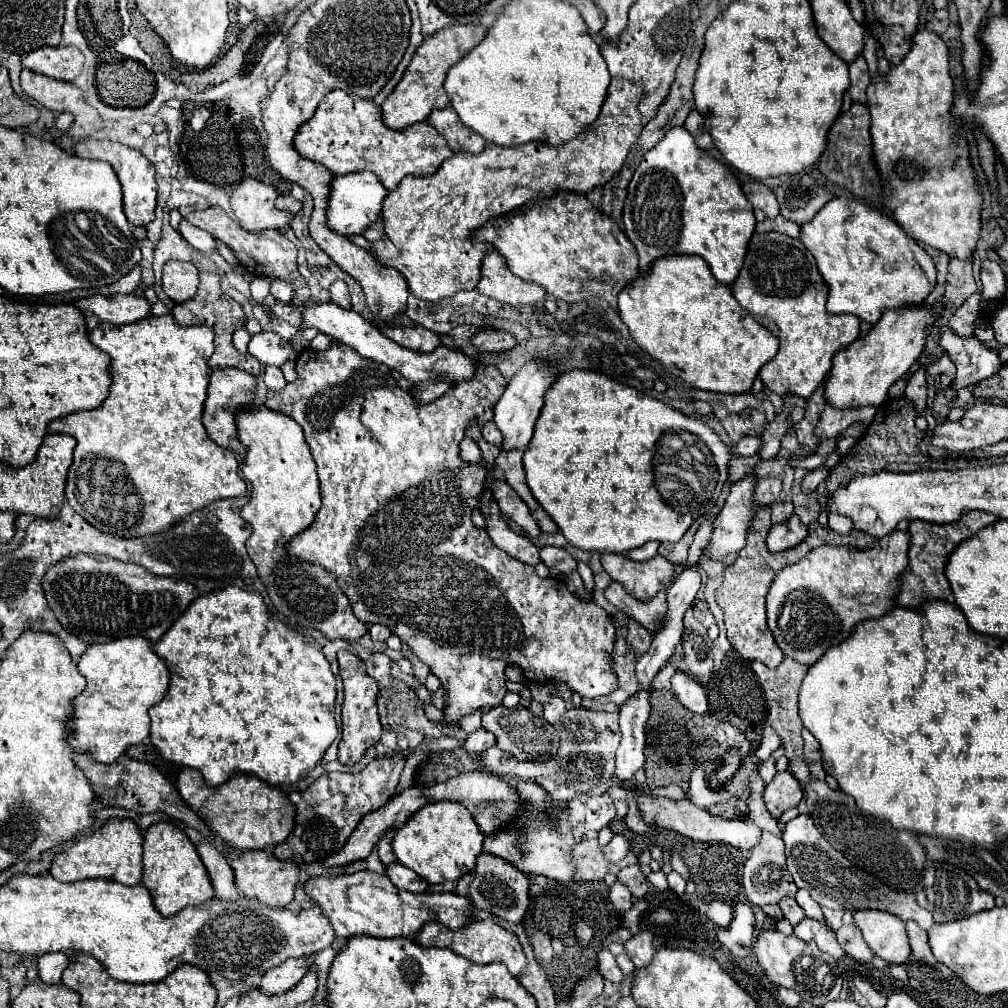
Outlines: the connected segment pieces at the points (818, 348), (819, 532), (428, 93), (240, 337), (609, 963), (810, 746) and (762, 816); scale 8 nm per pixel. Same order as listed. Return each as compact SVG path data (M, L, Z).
M779 232L753 234L749 248L747 248L747 254L745 254L743 268L737 276L737 280L731 284L731 292L733 292L735 300L741 302L741 306L759 324L763 324L767 328L767 320L769 320L769 326L779 340L779 352L775 354L773 360L769 360L759 370L759 378L761 378L763 386L779 396L785 392L791 392L791 394L809 398L813 394L813 390L829 376L829 372L833 368L833 356L839 350L853 344L853 340L857 340L857 336L859 336L861 320L857 316L853 316L853 314L829 314L825 310L827 286L825 286L821 274L817 272L817 266L815 266L811 252L797 238L789 238L789 236L779 234Z
M761 508L755 514L755 518L751 520L749 532L747 532L747 544L745 544L745 548L741 548L737 552L735 562L723 570L723 584L715 590L715 600L725 614L725 630L727 630L727 638L729 638L731 646L745 660L757 660L769 668L775 668L781 664L783 652L775 644L773 634L767 626L767 618L765 618L765 594L767 594L775 574L781 568L799 562L807 552L811 552L817 546L831 544L831 546L853 546L853 548L865 550L875 542L875 538L869 534L863 534L859 530L851 530L847 536L841 536L841 534L833 532L831 528L823 528L817 522L813 522L813 524L809 524L809 536L797 548L791 548L791 550L785 550L779 554L771 554L765 546L765 536L769 532L769 518L771 518L771 510Z
M463 24L463 26L443 28L435 36L427 36L423 40L423 44L417 48L401 82L383 100L383 104L381 104L383 122L393 130L403 130L415 122L425 122L435 108L449 106L449 98L443 90L443 80L447 76L447 70L453 64L457 64L469 50L473 50L485 38L485 32L487 32L487 28L483 28L483 26Z
M239 328L239 330L233 334L233 344L235 344L237 352L241 352L241 354L247 354L247 344L249 344L249 340L251 340L251 336L249 336L249 332L247 332L245 328Z
M601 950L601 952L597 954L597 962L599 962L599 970L601 970L603 978L607 978L607 980L611 980L611 982L617 982L617 984L625 978L623 972L619 970L617 962L615 962L615 956L613 956L609 950Z
M803 730L803 740L805 740L805 760L819 760L821 752L819 752L819 742L813 738L813 734L809 730Z
M751 794L749 798L749 820L753 820L761 830L769 830L775 836L781 836L781 830L777 826L777 820L773 820L773 816L769 816L769 812L765 810L765 802L763 802L763 794Z

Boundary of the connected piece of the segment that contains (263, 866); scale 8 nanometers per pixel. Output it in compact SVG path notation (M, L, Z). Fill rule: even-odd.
M247 850L231 862L231 868L235 874L235 886L241 896L255 898L269 908L285 908L293 900L293 888L299 878L297 866L293 862L281 862L265 850Z

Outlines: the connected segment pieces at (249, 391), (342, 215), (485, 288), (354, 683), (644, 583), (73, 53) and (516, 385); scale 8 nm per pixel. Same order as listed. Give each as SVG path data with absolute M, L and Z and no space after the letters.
M223 368L223 370L213 370L211 380L209 380L209 390L207 390L207 400L203 408L203 424L209 434L209 438L223 446L231 448L235 454L243 454L243 444L237 440L237 426L235 426L235 414L239 408L245 404L243 400L253 400L253 388L255 388L255 378L243 370L237 368Z
M351 172L351 174L335 174L329 184L327 208L325 208L325 224L337 234L361 234L365 226L377 220L381 214L381 202L387 196L387 190L379 182L379 178L371 172Z
M489 252L483 258L477 290L489 298L495 298L511 306L535 304L545 300L545 290L537 284L529 284L517 276L511 276L511 272L505 266L505 260L499 258L497 252Z
M339 652L339 672L345 688L345 700L343 700L343 712L341 712L341 722L343 722L343 736L339 742L339 762L341 764L355 764L363 752L377 744L381 738L381 724L379 716L375 716L375 698L377 698L377 680L367 676L365 664L361 658L353 656L351 652Z
M603 554L601 566L641 602L653 600L663 588L675 582L675 564L659 554L647 562L633 562L623 554Z
M45 46L29 52L23 66L55 80L73 82L83 68L83 54L75 46Z
M541 360L537 362L527 362L517 374L515 378L507 384L501 400L495 404L493 412L495 412L495 424L499 428L499 432L503 434L503 444L501 450L509 452L509 450L525 450L529 446L529 440L533 436L533 428L537 422L537 416L541 412L543 406L543 396L549 390L549 386L553 384L555 374L551 366L541 364Z

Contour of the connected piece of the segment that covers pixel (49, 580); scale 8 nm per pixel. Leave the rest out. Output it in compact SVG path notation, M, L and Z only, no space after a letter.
M87 554L65 558L51 566L41 584L49 608L63 628L89 644L137 634L157 642L199 596L199 592L183 580L151 574L139 564Z

